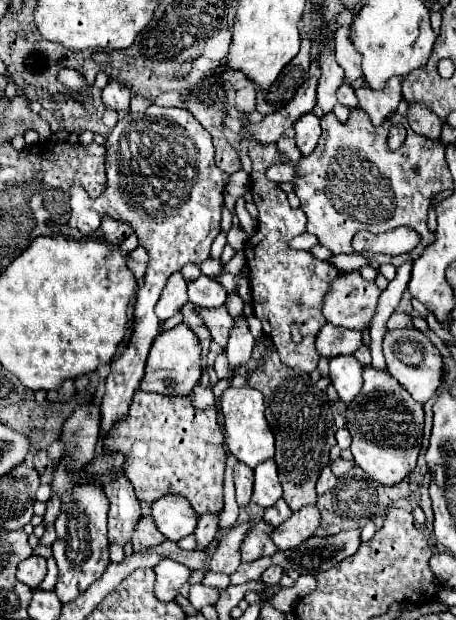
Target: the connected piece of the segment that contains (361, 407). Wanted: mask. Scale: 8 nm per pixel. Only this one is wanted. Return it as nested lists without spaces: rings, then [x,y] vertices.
[[[363,369],[363,389],[347,405],[345,419],[353,437],[353,459],[371,479],[381,485],[395,485],[415,469],[423,437],[423,405],[413,401],[387,371]]]

